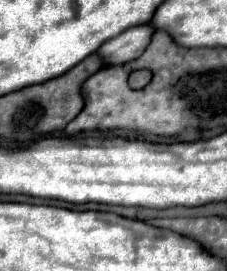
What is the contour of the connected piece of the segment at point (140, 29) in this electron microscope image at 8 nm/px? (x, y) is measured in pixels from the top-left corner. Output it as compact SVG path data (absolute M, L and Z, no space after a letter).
M152 23L130 27L128 31L120 33L118 37L106 41L100 47L98 53L104 57L104 63L106 65L122 65L122 63L128 63L132 59L138 59L146 51L146 47L152 41L154 31L156 29L154 29Z

